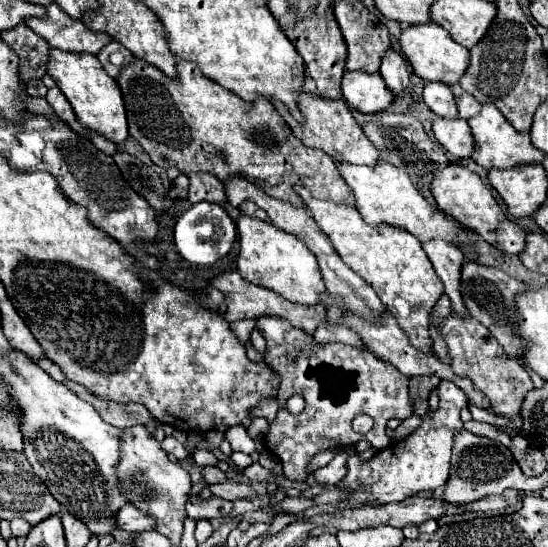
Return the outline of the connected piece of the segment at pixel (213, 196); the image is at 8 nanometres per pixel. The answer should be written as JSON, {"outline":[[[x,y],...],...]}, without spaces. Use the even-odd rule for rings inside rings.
{"outline":[[[191,173],[189,175],[191,187],[189,187],[189,203],[225,203],[225,187],[223,183],[209,173]]]}

